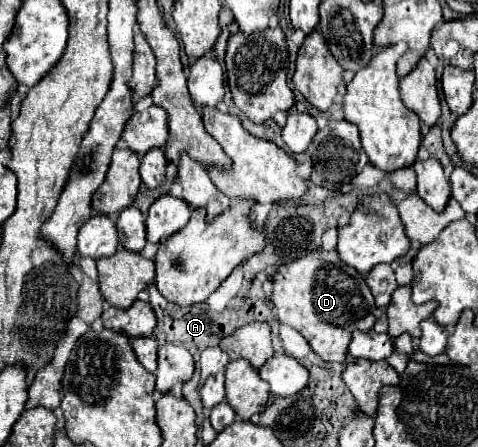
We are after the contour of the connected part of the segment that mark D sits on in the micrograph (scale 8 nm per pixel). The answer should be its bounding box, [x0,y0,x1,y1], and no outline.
[271,249,391,363]

